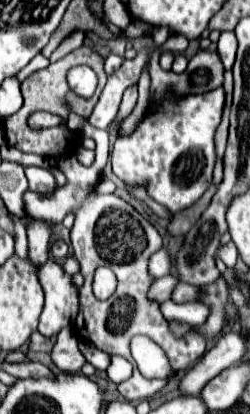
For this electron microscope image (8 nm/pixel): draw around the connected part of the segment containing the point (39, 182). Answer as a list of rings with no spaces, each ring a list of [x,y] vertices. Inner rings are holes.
[[[37,166],[26,167],[26,179],[28,179],[30,191],[36,191],[36,193],[42,193],[42,195],[50,195],[54,191],[54,187],[57,187],[51,171],[40,169]]]

